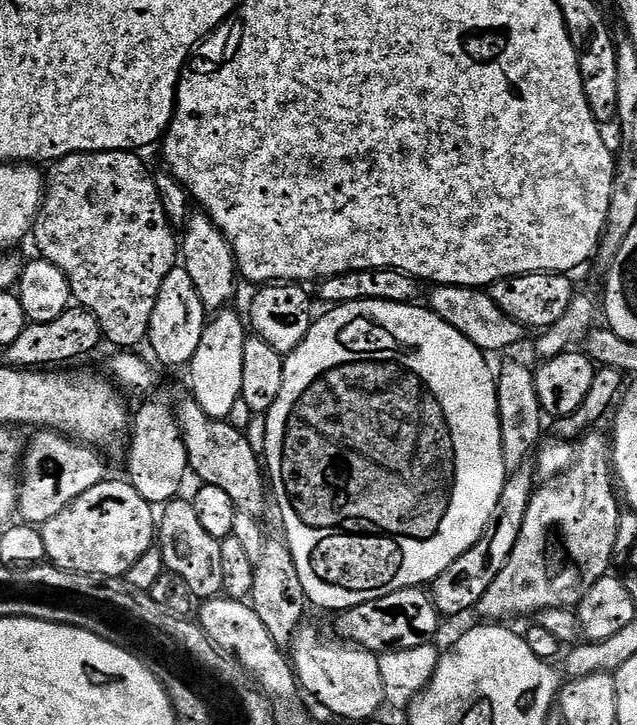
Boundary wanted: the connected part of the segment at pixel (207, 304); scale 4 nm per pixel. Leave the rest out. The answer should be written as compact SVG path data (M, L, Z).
M196 210L189 218L188 225L184 228L184 236L182 232L182 239L178 244L178 252L186 274L190 274L190 282L194 282L194 290L198 290L198 298L202 298L205 313L215 314L227 309L231 305L228 303L236 296L236 255L233 254L224 233L203 211Z

